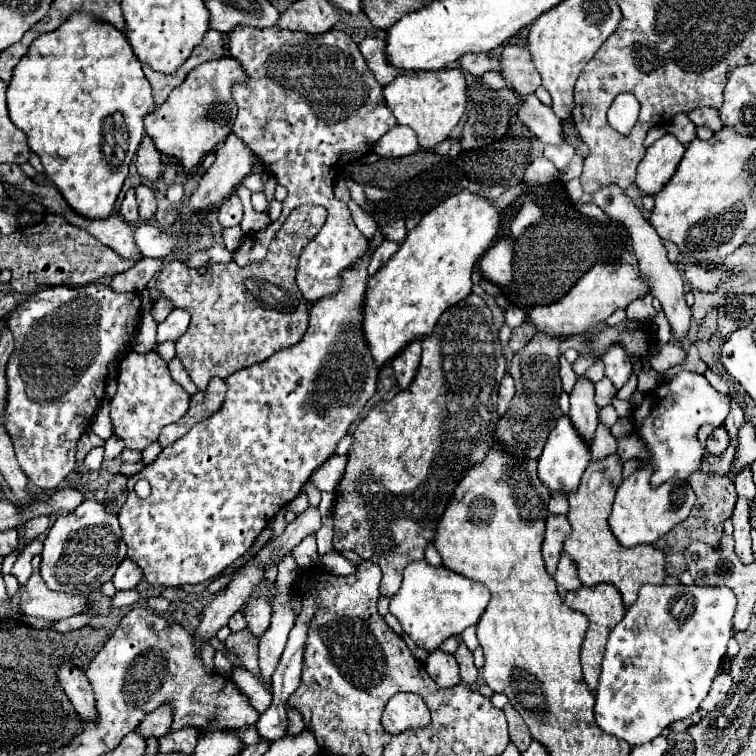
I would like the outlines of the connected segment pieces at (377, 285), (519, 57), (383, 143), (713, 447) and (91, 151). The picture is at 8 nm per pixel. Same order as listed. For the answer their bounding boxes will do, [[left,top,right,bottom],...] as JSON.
[[363,191,501,369],[501,45,541,95],[375,125,419,157],[707,427,729,455],[7,13,155,219]]

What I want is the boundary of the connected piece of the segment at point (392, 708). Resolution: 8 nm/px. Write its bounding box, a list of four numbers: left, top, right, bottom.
[383,693,429,733]

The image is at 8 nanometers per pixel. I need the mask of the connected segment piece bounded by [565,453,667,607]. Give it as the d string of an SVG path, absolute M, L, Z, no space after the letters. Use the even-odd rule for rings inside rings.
M617 453L609 455L603 461L595 461L587 467L587 471L581 477L581 485L575 493L569 495L569 523L571 523L571 537L565 541L565 553L571 555L579 567L579 579L583 585L593 587L599 583L611 583L619 589L623 595L623 605L629 607L637 599L637 591L645 583L663 585L665 579L665 555L655 549L653 545L637 545L633 549L627 549L619 545L619 541L613 537L607 517L609 509L615 497L615 489L621 483L621 459ZM601 471L601 487L593 489L589 487L589 479L593 473Z

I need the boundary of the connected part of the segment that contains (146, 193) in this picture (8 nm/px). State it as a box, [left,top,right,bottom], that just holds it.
[135,185,157,221]

